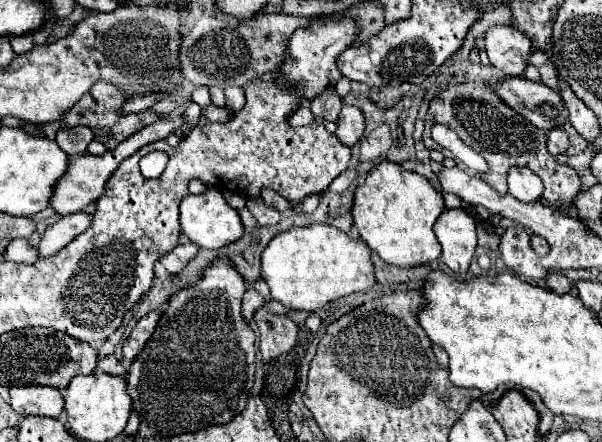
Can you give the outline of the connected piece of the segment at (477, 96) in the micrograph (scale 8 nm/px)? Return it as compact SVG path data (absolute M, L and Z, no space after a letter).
M468 81L460 85L452 85L444 91L440 91L426 113L426 129L430 131L436 123L442 123L458 133L458 137L470 145L474 151L478 151L486 163L490 165L490 173L486 175L488 183L498 191L506 193L507 175L510 167L530 167L544 183L544 199L552 205L572 205L572 199L580 191L580 177L578 173L564 165L558 163L546 149L546 131L540 131L538 127L532 127L522 115L516 115L516 111L508 109L506 103L500 103L500 97L496 91L482 83L482 81Z

